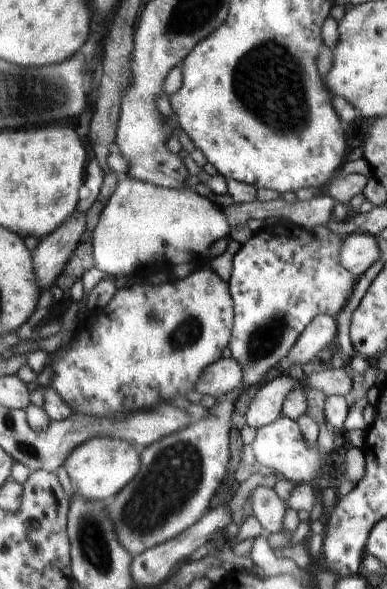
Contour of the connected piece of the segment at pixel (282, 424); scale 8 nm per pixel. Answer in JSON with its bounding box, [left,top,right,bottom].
[250,415,327,484]

